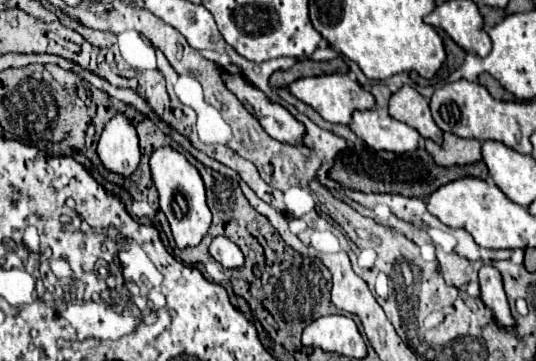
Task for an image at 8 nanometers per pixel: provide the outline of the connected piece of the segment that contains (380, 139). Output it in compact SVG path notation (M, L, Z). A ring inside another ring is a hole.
M376 109L356 111L350 129L374 151L408 153L418 149L420 133L392 117L380 117Z

